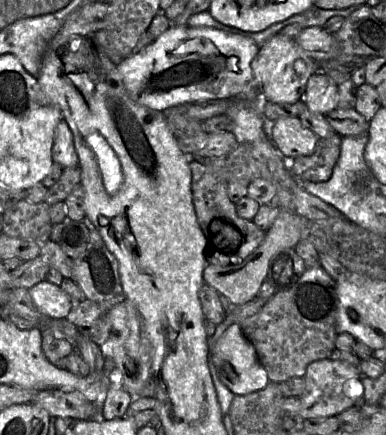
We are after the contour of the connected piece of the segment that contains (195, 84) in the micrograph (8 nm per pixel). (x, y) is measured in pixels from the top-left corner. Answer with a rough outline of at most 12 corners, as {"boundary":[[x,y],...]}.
{"boundary":[[171,25],[117,64],[156,111],[261,98],[250,37]]}

